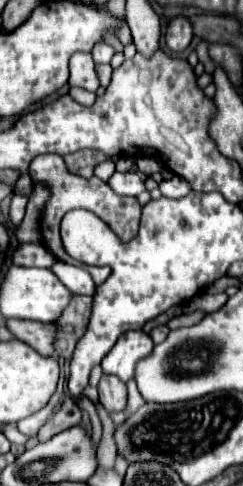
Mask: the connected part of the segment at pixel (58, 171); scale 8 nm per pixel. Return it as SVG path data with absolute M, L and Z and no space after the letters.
M44 154L44 156L38 156L32 160L30 164L30 178L34 182L46 182L50 186L50 200L44 208L44 216L42 216L42 222L40 222L40 230L42 230L42 236L44 236L44 246L48 250L52 250L52 254L56 254L58 260L62 262L70 262L70 264L76 264L76 260L72 260L64 246L62 246L62 238L60 238L60 220L62 216L68 212L68 210L74 210L74 208L86 208L86 210L92 210L96 216L100 216L122 240L130 240L136 236L138 232L138 222L140 222L140 210L142 206L138 204L136 198L130 198L130 196L118 196L112 192L112 188L102 182L100 178L92 176L92 178L80 178L76 174L70 174L66 170L66 164L62 160L62 156L58 154Z

